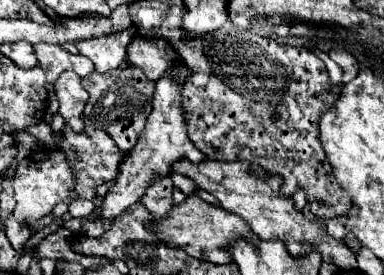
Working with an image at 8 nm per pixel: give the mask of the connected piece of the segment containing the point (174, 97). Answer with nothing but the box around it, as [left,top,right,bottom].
[63,56,205,232]

